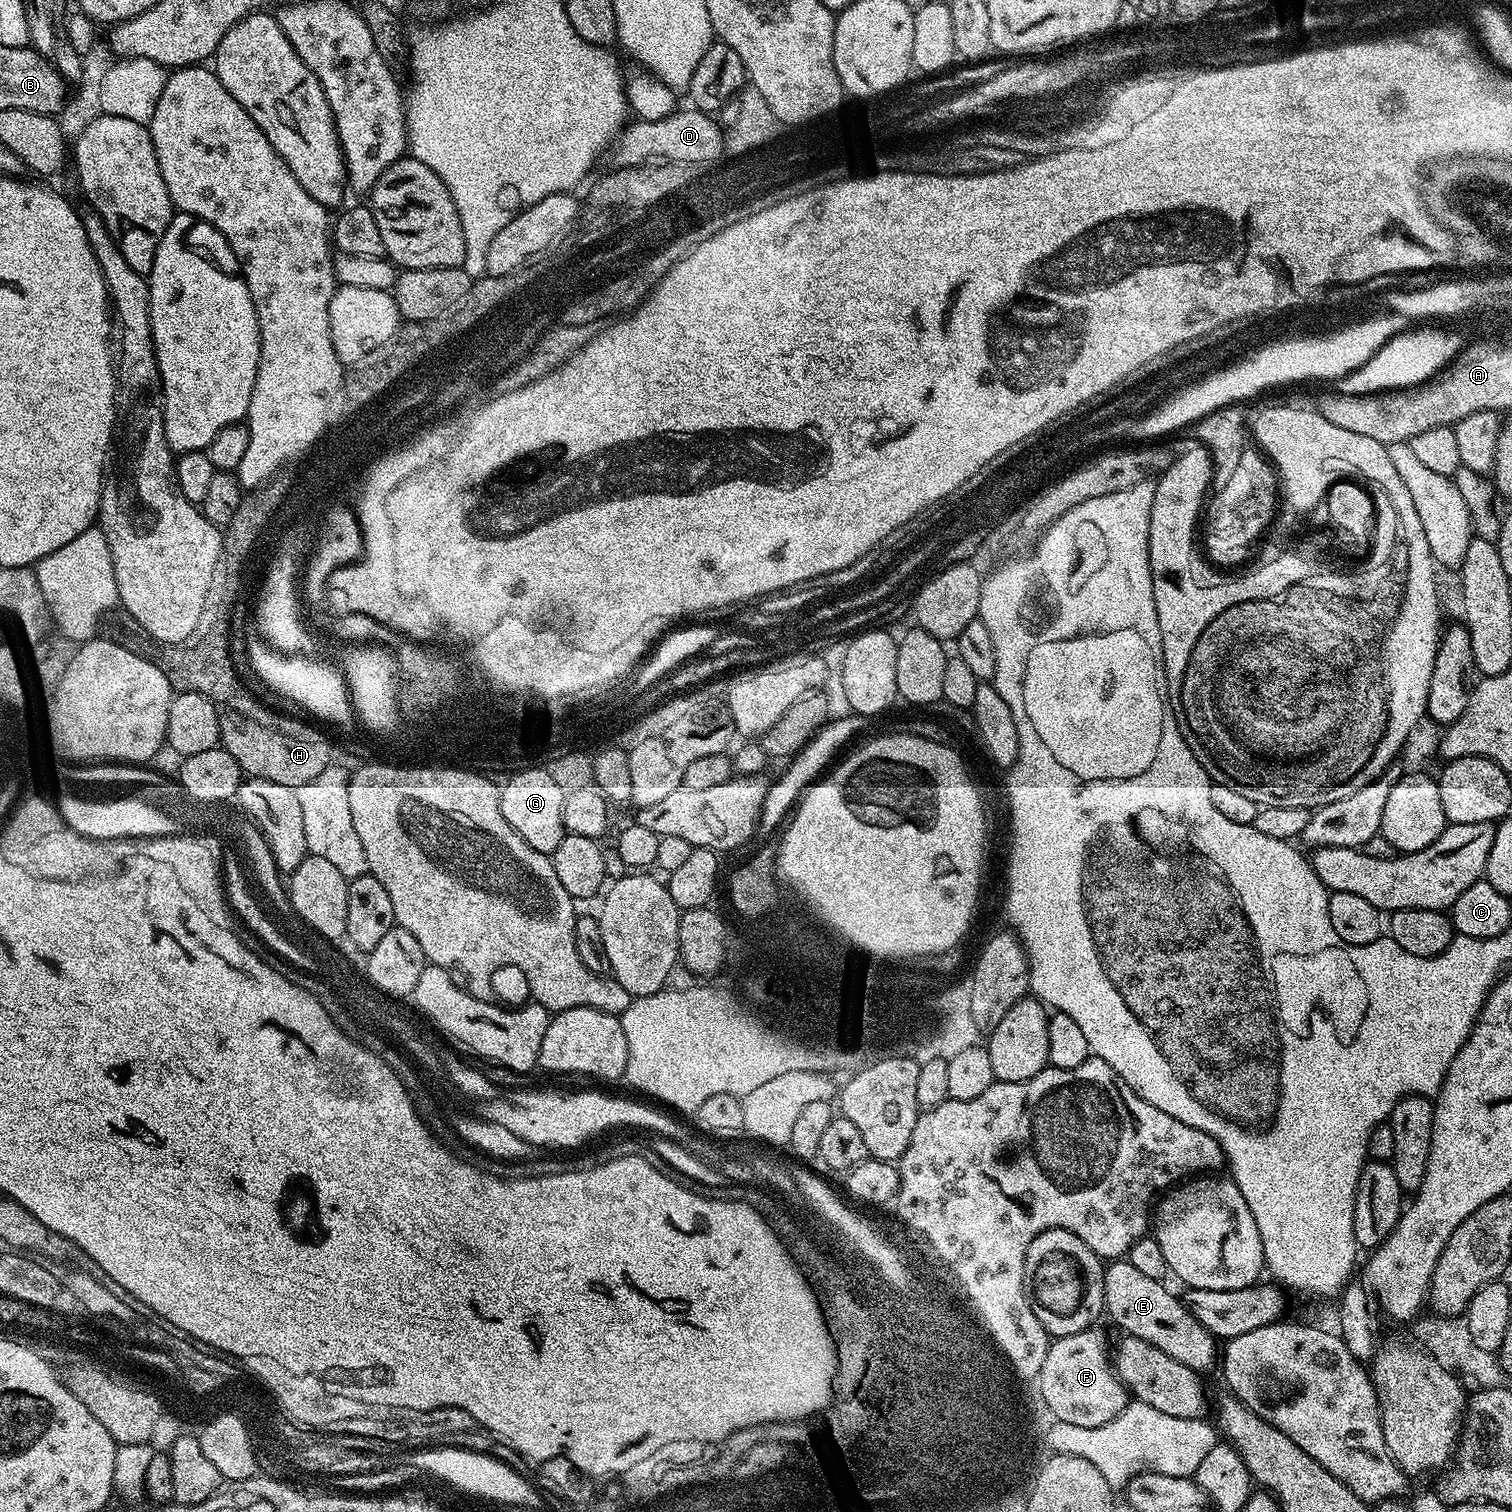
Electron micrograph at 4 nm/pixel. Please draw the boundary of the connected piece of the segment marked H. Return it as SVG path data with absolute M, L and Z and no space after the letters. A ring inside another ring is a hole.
M270 706L270 714L264 714L256 720L256 716L248 716L248 728L231 728L230 732L240 732L242 736L252 738L226 738L222 745L232 755L234 762L238 762L241 773L245 777L265 780L266 782L278 782L278 786L290 786L298 789L304 783L318 777L318 774L326 770L332 764L330 760L330 742L323 731L305 722L301 728L296 726L297 717L285 714L278 710L276 718L276 734L272 732L272 715L277 709ZM258 724L258 726L256 726Z

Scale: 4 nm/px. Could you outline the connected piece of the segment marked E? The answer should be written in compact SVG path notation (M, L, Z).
M1116 1258L1104 1269L1104 1312L1121 1329L1121 1333L1142 1338L1168 1354L1178 1363L1188 1366L1199 1374L1206 1374L1218 1364L1218 1340L1211 1336L1188 1312L1179 1295L1167 1292L1152 1276L1140 1268L1127 1264L1127 1259Z

